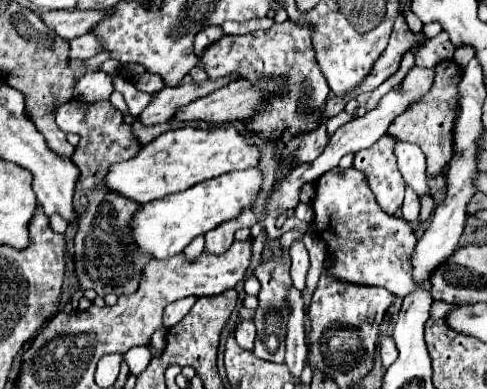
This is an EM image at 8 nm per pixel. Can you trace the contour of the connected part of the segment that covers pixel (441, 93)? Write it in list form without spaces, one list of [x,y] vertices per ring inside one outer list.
[[[441,61],[435,65],[435,79],[425,97],[419,97],[401,113],[391,125],[389,135],[399,137],[401,141],[409,141],[421,147],[427,157],[427,173],[435,177],[443,171],[445,163],[453,155],[453,117],[457,117],[457,81],[461,81],[463,69],[453,61]]]

